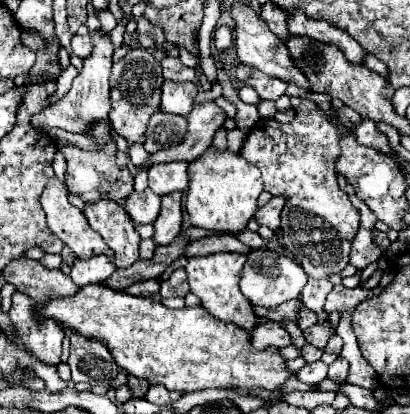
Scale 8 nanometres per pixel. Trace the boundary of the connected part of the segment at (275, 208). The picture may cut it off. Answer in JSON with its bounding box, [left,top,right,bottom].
[254,196,286,230]

